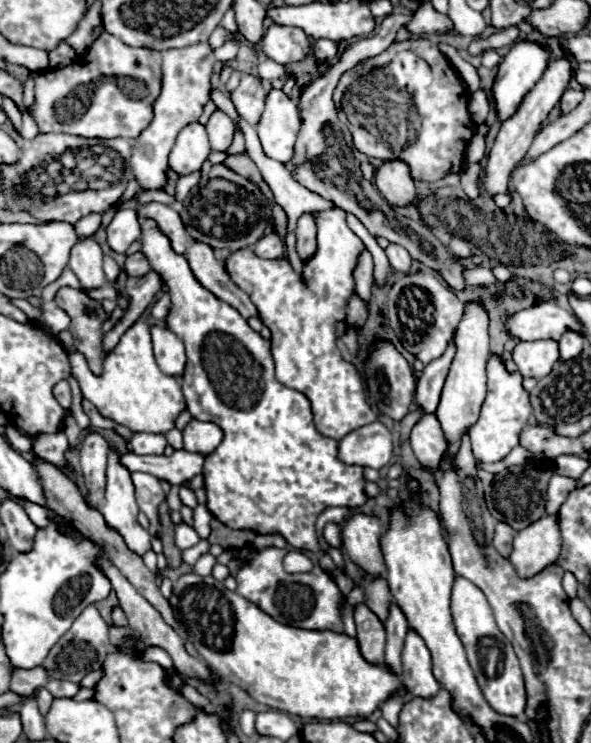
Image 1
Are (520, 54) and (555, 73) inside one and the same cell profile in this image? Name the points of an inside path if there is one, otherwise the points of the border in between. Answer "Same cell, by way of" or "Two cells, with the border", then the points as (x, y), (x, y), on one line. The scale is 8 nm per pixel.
Two cells, with the border (502, 122), (517, 111), (523, 97), (541, 79), (550, 62)

